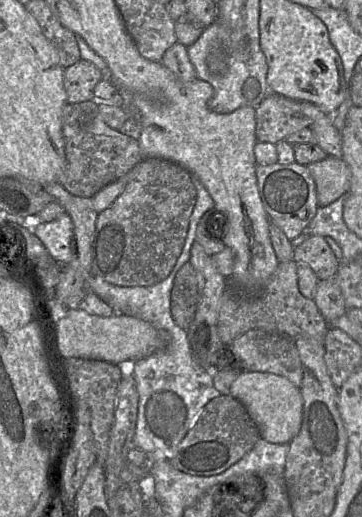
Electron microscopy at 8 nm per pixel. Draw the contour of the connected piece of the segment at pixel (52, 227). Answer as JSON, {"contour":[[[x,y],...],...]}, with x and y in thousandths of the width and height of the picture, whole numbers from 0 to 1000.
{"contour":[[[174,412],[146,427],[113,429],[97,441],[97,455],[160,509],[185,513],[204,501],[204,433],[188,412]]]}

